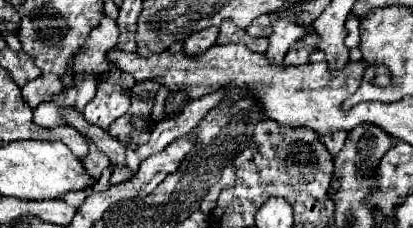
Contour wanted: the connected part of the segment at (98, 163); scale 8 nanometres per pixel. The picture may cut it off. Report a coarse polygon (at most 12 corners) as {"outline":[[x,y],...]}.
{"outline":[[88,138],[82,164],[90,176],[100,178],[110,160]]}

